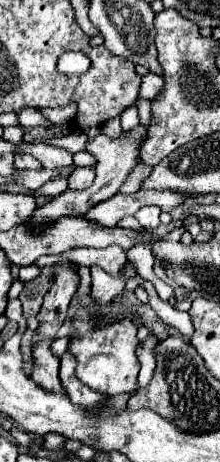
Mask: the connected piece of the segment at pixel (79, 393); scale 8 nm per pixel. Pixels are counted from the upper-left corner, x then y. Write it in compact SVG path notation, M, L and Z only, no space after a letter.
M65 351L61 355L61 369L59 369L59 377L61 377L61 383L63 383L63 389L67 391L67 395L77 403L77 405L83 405L83 407L89 407L93 409L95 405L99 405L99 401L103 401L105 397L99 395L97 391L93 391L91 387L87 387L85 383L81 383L77 377L75 377L75 357Z

